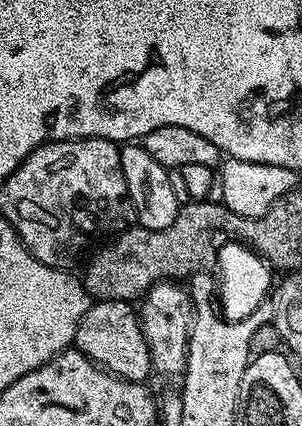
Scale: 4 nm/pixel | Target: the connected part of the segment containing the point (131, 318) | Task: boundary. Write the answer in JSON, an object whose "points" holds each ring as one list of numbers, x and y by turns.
{"points":[[101,300,92,303,77,326,74,347,107,371,120,376,122,380,143,382,148,379,147,375,152,375,151,351,134,303,125,300]]}

